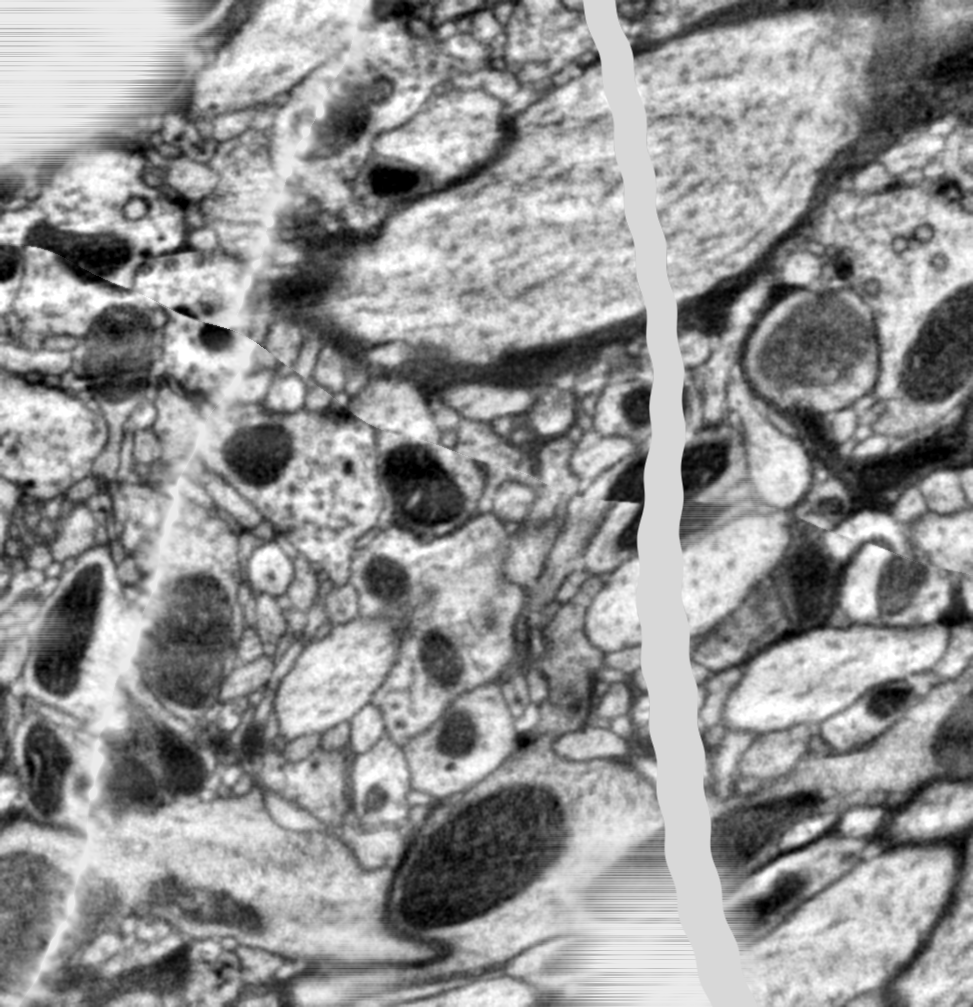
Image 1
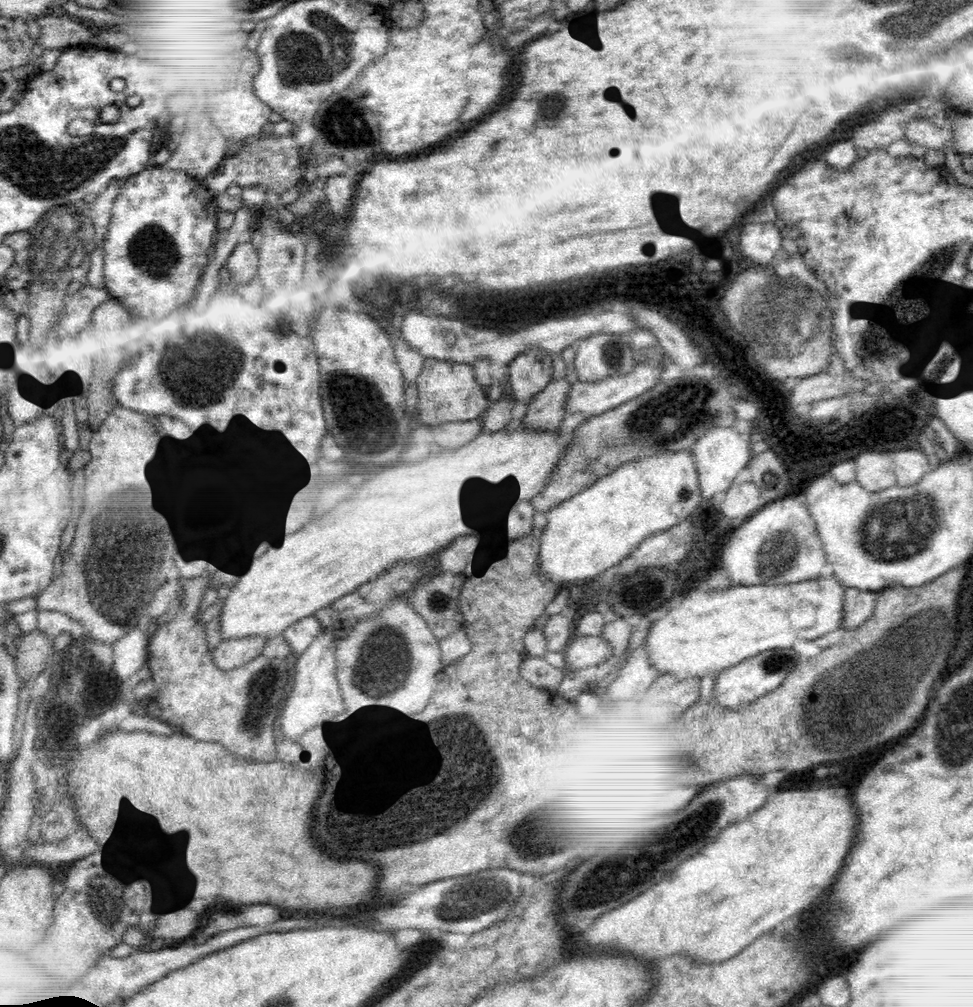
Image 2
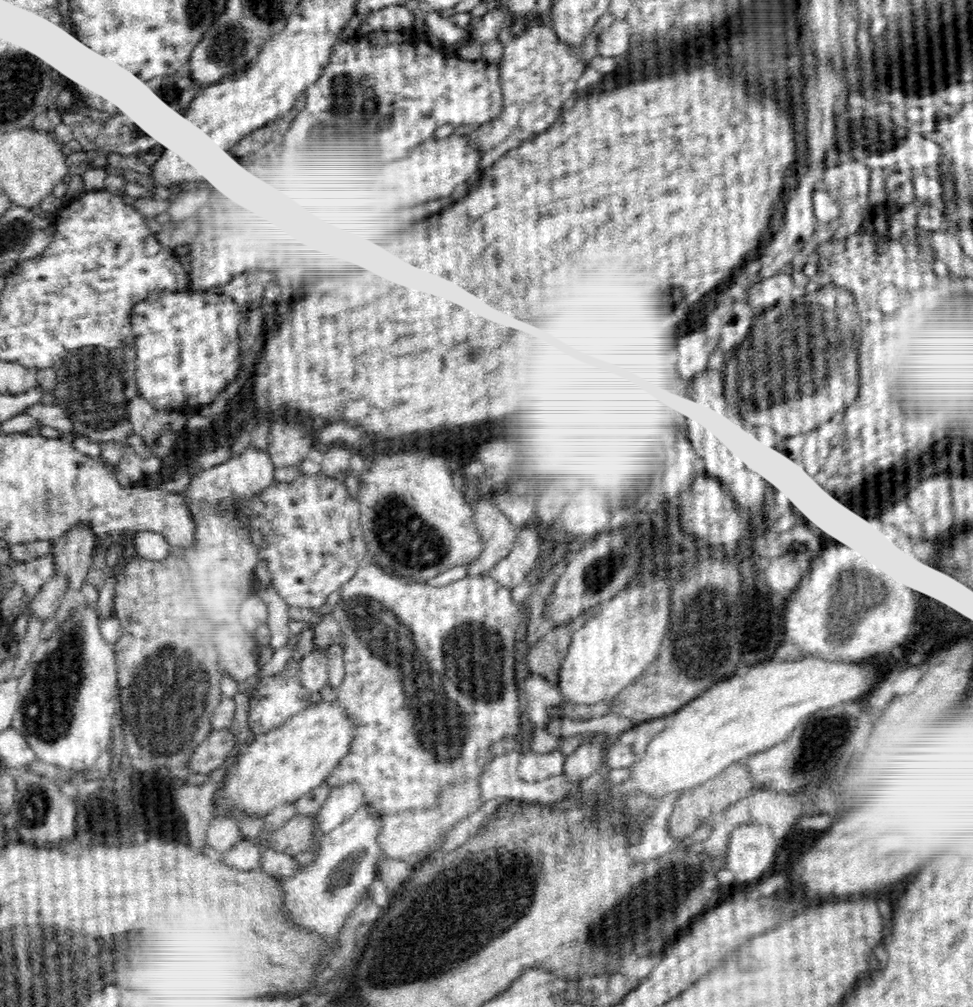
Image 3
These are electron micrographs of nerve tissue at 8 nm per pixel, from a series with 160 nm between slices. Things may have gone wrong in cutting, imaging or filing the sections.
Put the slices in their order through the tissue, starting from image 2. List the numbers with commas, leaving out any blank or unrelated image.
2, 1, 3

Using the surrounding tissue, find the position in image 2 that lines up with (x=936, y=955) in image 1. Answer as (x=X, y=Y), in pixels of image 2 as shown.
(x=801, y=924)

